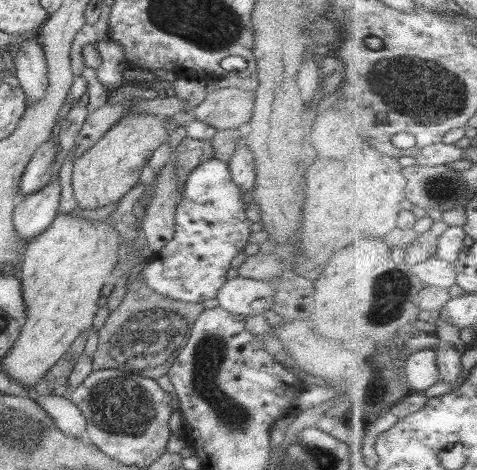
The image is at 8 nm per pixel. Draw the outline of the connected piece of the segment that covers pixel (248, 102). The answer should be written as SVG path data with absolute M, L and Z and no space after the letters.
M240 87L214 88L193 110L193 116L213 128L237 129L253 114L254 91Z

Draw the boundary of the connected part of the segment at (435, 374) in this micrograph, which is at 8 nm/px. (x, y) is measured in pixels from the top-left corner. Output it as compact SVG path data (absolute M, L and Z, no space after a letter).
M424 349L408 356L405 374L411 392L424 392L442 380L437 354L433 349Z

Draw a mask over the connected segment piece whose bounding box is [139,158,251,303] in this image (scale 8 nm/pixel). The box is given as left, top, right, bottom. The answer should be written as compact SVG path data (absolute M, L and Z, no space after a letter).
M215 158L198 164L184 180L181 200L176 205L174 216L175 234L172 240L163 244L163 248L149 258L147 266L139 273L145 286L157 294L162 294L183 302L203 302L209 298L216 298L217 291L226 282L227 271L230 269L231 260L237 253L243 252L250 235L249 222L245 216L245 209L241 203L240 190L231 180L230 170L225 162Z

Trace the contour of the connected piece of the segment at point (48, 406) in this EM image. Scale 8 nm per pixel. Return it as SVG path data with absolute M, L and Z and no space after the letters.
M50 394L39 396L36 401L65 436L81 438L81 434L86 432L86 418L68 398Z

